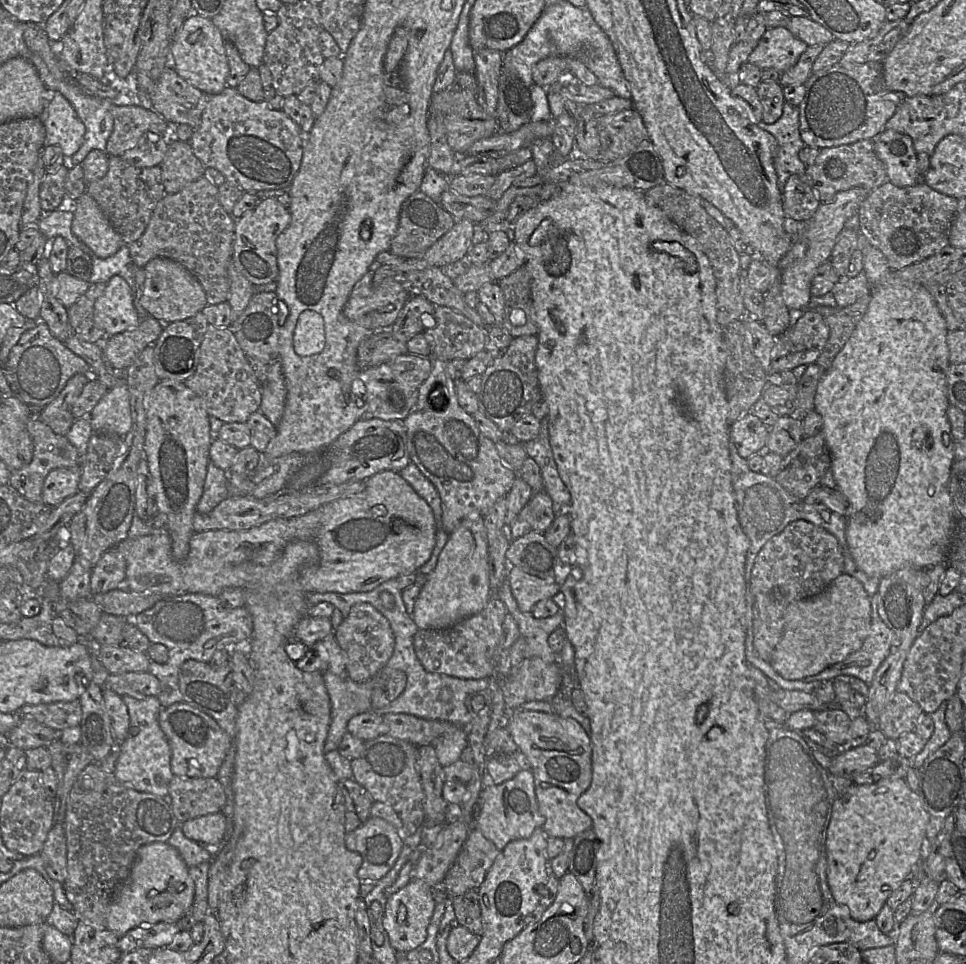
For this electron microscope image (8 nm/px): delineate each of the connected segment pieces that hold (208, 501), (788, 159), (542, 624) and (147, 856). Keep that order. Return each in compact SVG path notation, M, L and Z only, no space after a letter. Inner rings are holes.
M210 461L207 466L203 494L197 504L196 511L201 514L209 513L219 503L227 499L229 497L227 484L228 472L221 470Z
M784 102L780 118L772 123L763 121L757 126L770 133L777 142L777 151L774 157L774 168L777 176L777 186L783 193L784 186L791 175L804 177L806 167L799 159L799 151L805 147L799 132L798 106Z
M506 579L495 594L505 604L518 625L520 635L525 639L524 657L539 657L546 663L558 663L558 654L552 651L548 644L550 634L561 627L564 619L563 603L559 601L559 611L547 618L535 618L523 613L513 597L510 584Z
M167 842L142 845L129 876L112 893L107 907L107 929L118 937L141 925L177 923L191 908L195 884L178 850Z

